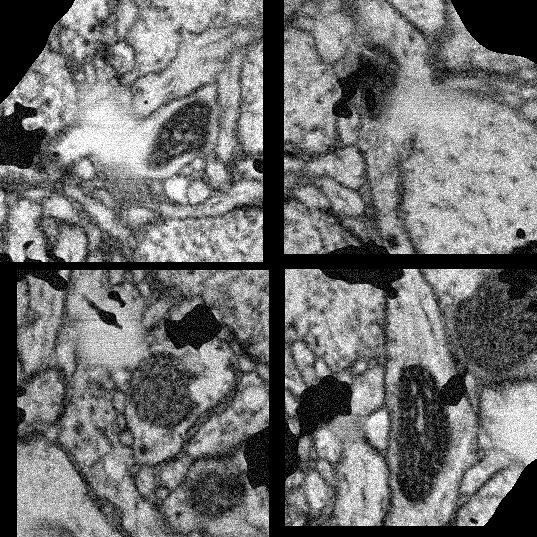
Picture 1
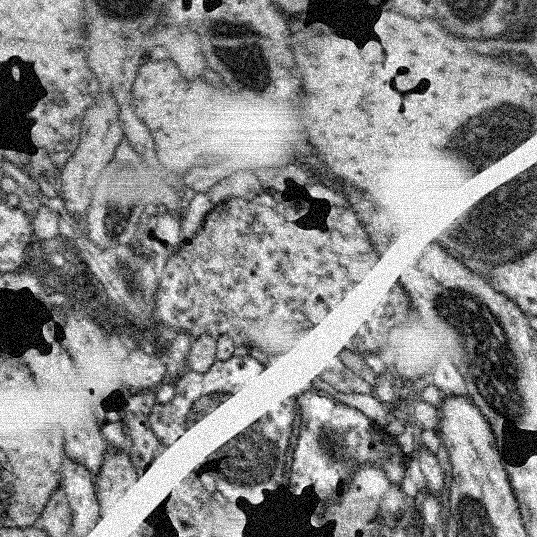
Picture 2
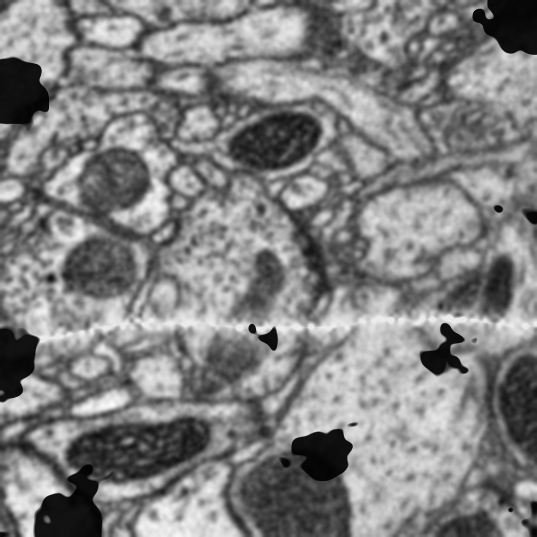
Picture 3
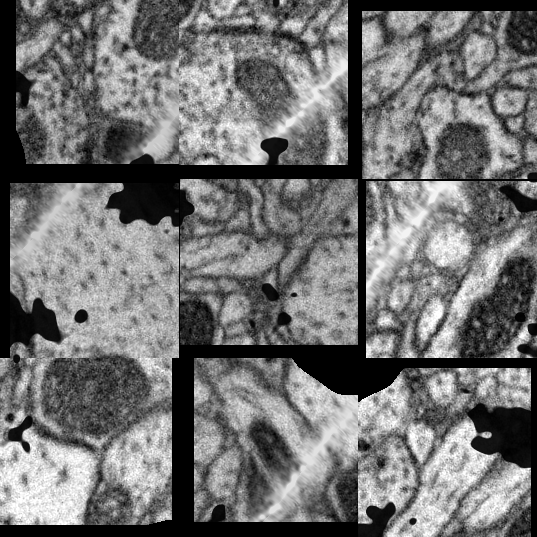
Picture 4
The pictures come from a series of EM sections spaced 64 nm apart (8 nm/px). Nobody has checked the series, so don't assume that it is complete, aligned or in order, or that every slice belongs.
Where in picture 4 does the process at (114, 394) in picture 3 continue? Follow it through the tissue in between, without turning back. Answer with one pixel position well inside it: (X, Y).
(431, 316)

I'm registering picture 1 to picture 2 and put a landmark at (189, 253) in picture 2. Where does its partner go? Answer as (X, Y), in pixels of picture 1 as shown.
(206, 223)

